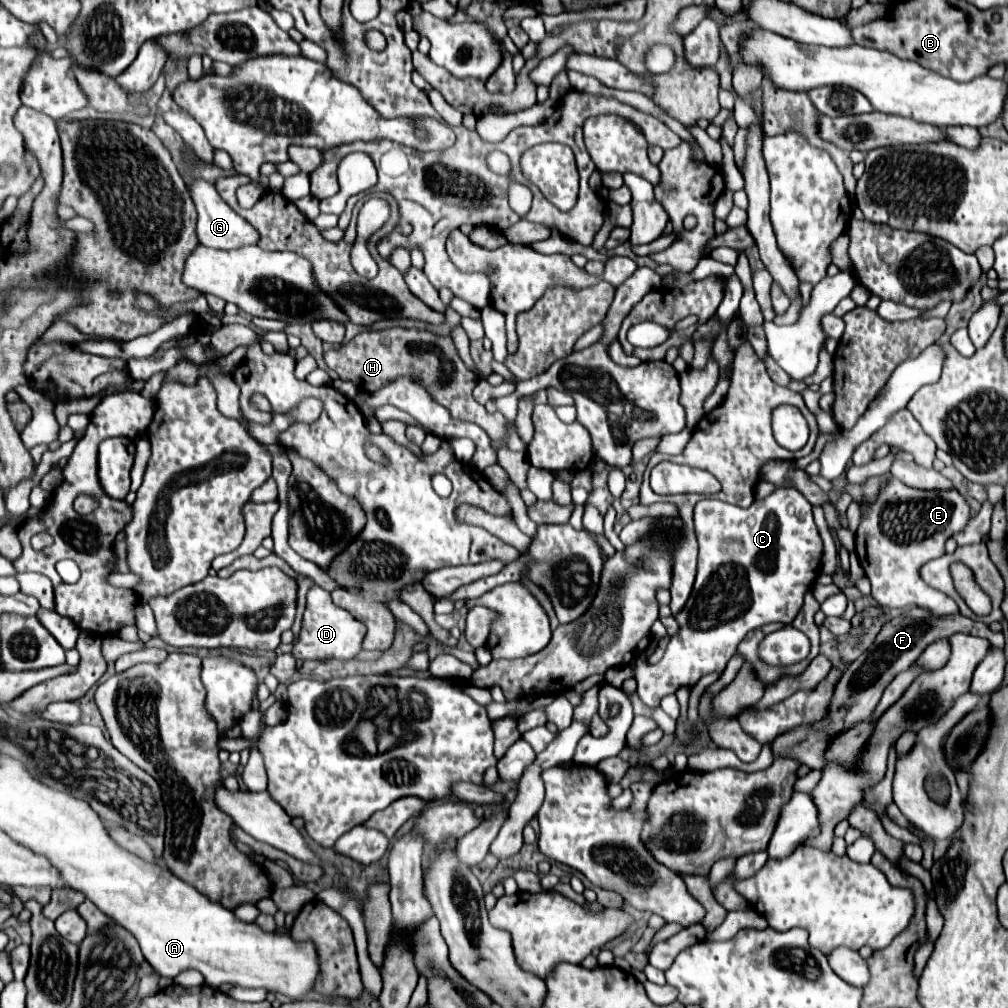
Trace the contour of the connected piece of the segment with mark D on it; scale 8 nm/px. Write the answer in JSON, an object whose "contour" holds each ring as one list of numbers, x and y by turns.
{"contour":[[314,586,308,592,308,606,304,612,304,622,302,622,302,632,298,642,294,644,292,654,296,660,352,660,362,652,362,642,364,642,366,626,356,620,348,610,336,606,330,598,330,592,322,590,320,586]]}

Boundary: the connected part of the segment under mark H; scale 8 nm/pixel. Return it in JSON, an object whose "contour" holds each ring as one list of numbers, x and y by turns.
{"contour":[[404,328,366,330,360,332,356,338,352,338,348,344,342,344,338,350,334,348,326,352,324,360,328,368,332,368,340,376,340,380,352,382,358,390,366,394,378,392,380,388,388,386,388,382,394,382,396,376,412,376,420,386,426,386,428,394,438,404,452,410,454,418,470,420,482,426,490,434,490,438,498,442,498,454,512,452,506,446,506,436,512,422,502,414,498,414,496,420,496,416,488,414,486,408,472,398,472,388,478,384,478,376,462,362,450,338,436,338,430,332,404,330]]}

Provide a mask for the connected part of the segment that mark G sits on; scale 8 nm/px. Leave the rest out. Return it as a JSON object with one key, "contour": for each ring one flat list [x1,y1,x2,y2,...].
{"contour":[[196,180,190,188,192,200,196,204,198,210,198,240,202,246,208,248,216,248,216,250,236,250,240,246,254,246,260,240,260,234,254,230,254,226,250,222,246,222,244,218,240,218,240,214,236,214,216,192,216,188,204,180]]}

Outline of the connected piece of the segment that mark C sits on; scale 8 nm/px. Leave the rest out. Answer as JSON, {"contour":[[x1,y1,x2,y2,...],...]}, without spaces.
{"contour":[[778,488,750,508,738,508,714,498,700,500,694,508,694,528,700,544,698,576,684,610,676,614,680,630,670,638,666,654,658,664,646,664,646,660,632,662,638,696,650,708,658,708,660,700,666,694,674,694,680,686,692,688,702,676,722,672,750,630,770,622,790,624,804,604,804,594,816,584,822,566,822,538,812,518,812,504,796,488]]}

